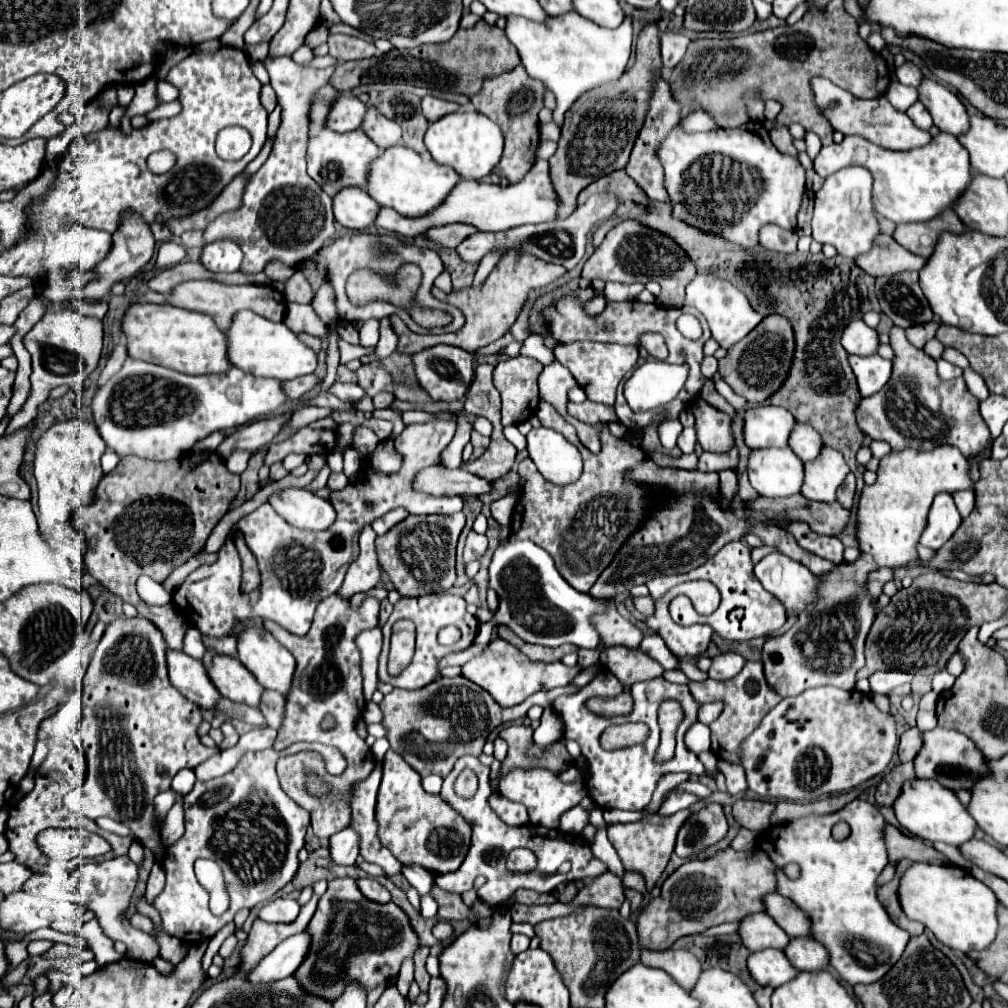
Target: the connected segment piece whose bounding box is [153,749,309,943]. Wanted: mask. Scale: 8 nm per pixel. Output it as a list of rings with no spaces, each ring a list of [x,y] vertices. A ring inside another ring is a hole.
[[[273,749],[247,751],[243,753],[239,763],[229,773],[225,773],[219,779],[211,779],[211,781],[197,781],[193,791],[185,795],[185,835],[167,849],[167,855],[163,859],[167,883],[165,883],[163,893],[153,903],[155,909],[161,913],[163,931],[167,935],[193,941],[193,943],[201,941],[203,937],[211,939],[225,923],[233,921],[235,913],[241,907],[253,907],[257,903],[271,899],[297,873],[297,867],[299,867],[297,853],[299,849],[303,849],[305,829],[309,827],[309,815],[295,801],[285,797],[285,791],[279,785],[275,763],[281,756],[281,752],[273,751]],[[201,857],[217,861],[217,865],[225,873],[227,891],[231,895],[231,905],[219,917],[209,911],[209,893],[199,885],[197,873],[193,873],[193,863]]]

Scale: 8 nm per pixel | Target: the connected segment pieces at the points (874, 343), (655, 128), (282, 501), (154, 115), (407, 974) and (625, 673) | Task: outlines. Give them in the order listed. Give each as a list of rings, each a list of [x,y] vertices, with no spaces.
[[[855,319],[843,329],[841,345],[851,355],[875,355],[879,347],[877,331],[867,327],[863,319]]]
[[[659,77],[655,83],[655,89],[653,89],[653,97],[649,103],[649,113],[647,113],[643,131],[639,131],[639,137],[631,151],[631,159],[625,167],[627,175],[655,201],[667,201],[667,193],[663,191],[663,167],[659,163],[657,149],[659,149],[661,141],[669,135],[669,131],[679,123],[679,119],[681,119],[681,105],[675,103],[675,99],[671,99],[671,89],[667,89],[665,77]]]
[[[289,487],[269,495],[267,503],[293,527],[307,531],[323,531],[335,521],[331,503],[307,489]]]
[[[174,100],[170,103],[163,103],[153,111],[146,114],[146,117],[150,121],[158,120],[161,118],[169,118],[177,115],[181,111],[181,105],[179,101]]]
[[[406,958],[399,972],[396,987],[403,997],[408,996],[409,986],[414,979],[414,961],[413,958]]]
[[[619,645],[601,649],[601,665],[607,667],[623,683],[625,689],[635,683],[663,675],[663,667],[647,653],[643,653],[641,649],[629,649]]]

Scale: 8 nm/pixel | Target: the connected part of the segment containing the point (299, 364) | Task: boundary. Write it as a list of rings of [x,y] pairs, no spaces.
[[[239,311],[233,315],[231,327],[227,329],[227,357],[231,359],[233,367],[241,371],[247,371],[255,377],[271,377],[279,381],[309,375],[317,367],[317,353],[301,343],[285,323],[261,319],[251,311]]]

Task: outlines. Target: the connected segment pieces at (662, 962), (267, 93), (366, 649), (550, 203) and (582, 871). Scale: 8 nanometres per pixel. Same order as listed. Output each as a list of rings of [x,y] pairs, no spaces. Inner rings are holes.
[[[641,949],[641,963],[647,967],[657,967],[667,971],[683,989],[691,989],[701,975],[699,959],[681,949],[667,949],[667,951],[647,951]]]
[[[263,85],[263,87],[261,87],[261,103],[263,103],[263,107],[265,107],[269,113],[275,109],[277,97],[275,97],[275,91],[273,91],[271,85]]]
[[[365,629],[355,639],[361,651],[361,675],[363,675],[363,693],[366,702],[371,701],[373,693],[377,691],[377,663],[381,653],[381,629]]]
[[[537,159],[535,165],[531,167],[531,171],[513,185],[501,187],[501,185],[491,185],[491,183],[483,183],[483,181],[473,181],[473,179],[461,179],[455,189],[447,195],[447,199],[435,207],[433,211],[429,211],[423,217],[405,217],[401,213],[397,213],[395,209],[387,209],[381,207],[377,217],[375,217],[375,225],[403,235],[403,237],[417,237],[427,233],[433,227],[443,227],[449,223],[467,223],[477,227],[479,231],[507,231],[511,227],[519,227],[525,223],[543,223],[543,221],[555,221],[557,215],[557,195],[551,187],[551,179],[549,179],[549,171],[547,171],[547,161]]]
[[[465,755],[461,757],[453,771],[445,777],[443,781],[443,789],[441,789],[441,799],[453,807],[455,811],[459,811],[459,815],[463,819],[467,819],[467,823],[471,825],[471,847],[469,847],[469,853],[467,853],[467,859],[463,861],[463,867],[459,867],[459,871],[453,871],[451,875],[437,875],[435,877],[435,883],[445,889],[445,891],[451,891],[451,893],[465,893],[469,889],[475,889],[479,899],[481,901],[487,901],[489,905],[493,907],[499,907],[505,899],[509,899],[519,887],[525,887],[525,889],[531,889],[531,891],[537,891],[537,893],[551,893],[559,883],[563,881],[577,881],[581,877],[597,877],[601,873],[607,871],[607,865],[601,863],[593,851],[591,851],[591,843],[587,839],[583,839],[581,835],[567,835],[567,833],[561,833],[557,829],[547,829],[543,825],[533,825],[533,823],[527,823],[523,827],[511,827],[511,825],[505,825],[497,813],[489,807],[489,795],[491,795],[491,787],[489,787],[489,767],[485,767],[479,757],[471,757],[471,755]],[[463,769],[471,769],[477,779],[479,779],[479,789],[477,789],[477,795],[473,799],[461,799],[455,795],[453,791],[453,783],[457,779],[457,775],[463,771]],[[515,847],[527,847],[535,853],[537,857],[537,867],[529,873],[511,873],[507,869],[507,855],[515,849]],[[563,861],[571,861],[571,871],[569,873],[561,873],[559,867]],[[543,873],[549,873],[549,879],[543,879],[541,875]]]

